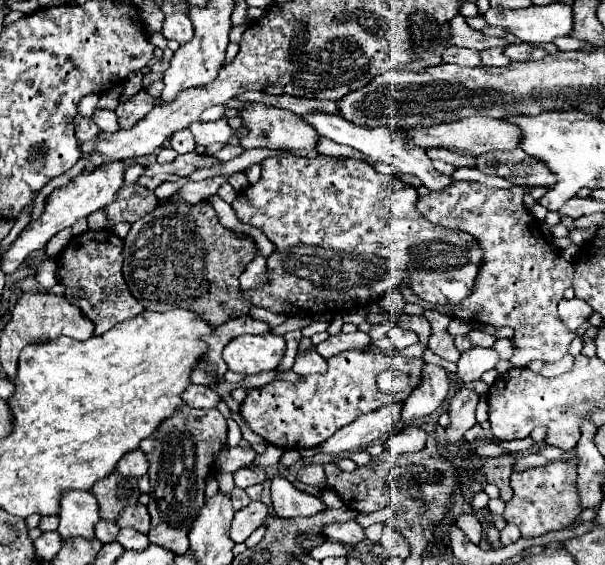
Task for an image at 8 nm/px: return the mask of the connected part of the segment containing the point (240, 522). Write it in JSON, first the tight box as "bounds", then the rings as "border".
{"bounds":[229,501,269,543],"border":[[[253,501],[235,513],[229,535],[235,543],[243,543],[257,527],[265,525],[267,519],[269,519],[269,509],[261,501]]]}

